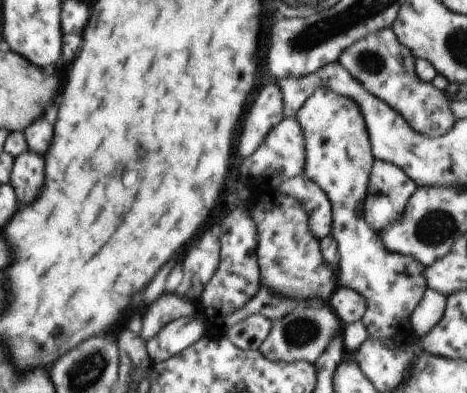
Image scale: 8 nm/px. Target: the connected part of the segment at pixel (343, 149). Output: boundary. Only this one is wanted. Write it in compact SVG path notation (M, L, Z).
M318 88L304 105L300 107L295 117L305 137L305 175L317 183L328 195L332 205L332 237L336 239L338 261L338 284L345 288L353 289L364 297L366 301L366 313L362 317L362 323L366 326L368 339L380 337L380 339L392 339L400 335L412 335L412 323L410 317L414 309L420 303L424 292L427 290L427 280L424 275L425 265L416 261L413 257L390 253L378 232L368 227L364 219L364 201L368 193L368 179L370 169L376 160L371 151L371 143L366 129L366 123L360 111L360 107L344 95L338 95L329 89Z

